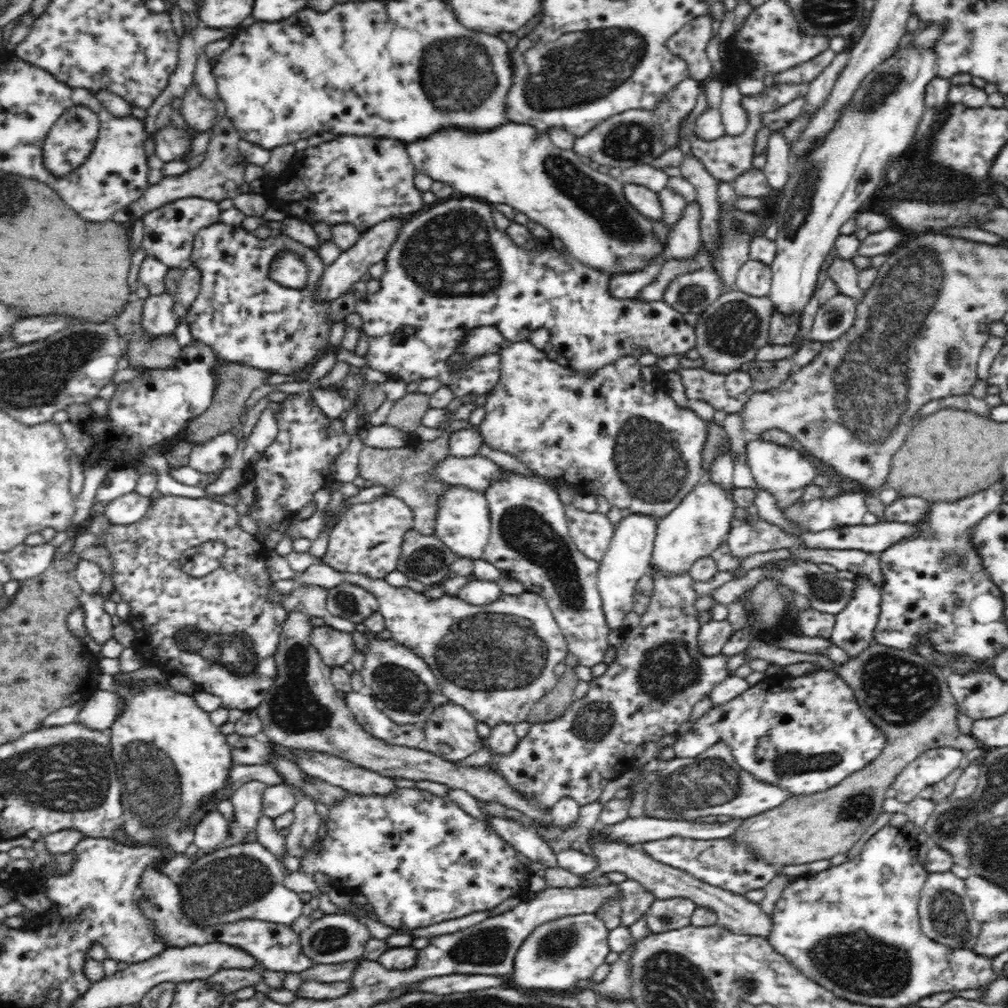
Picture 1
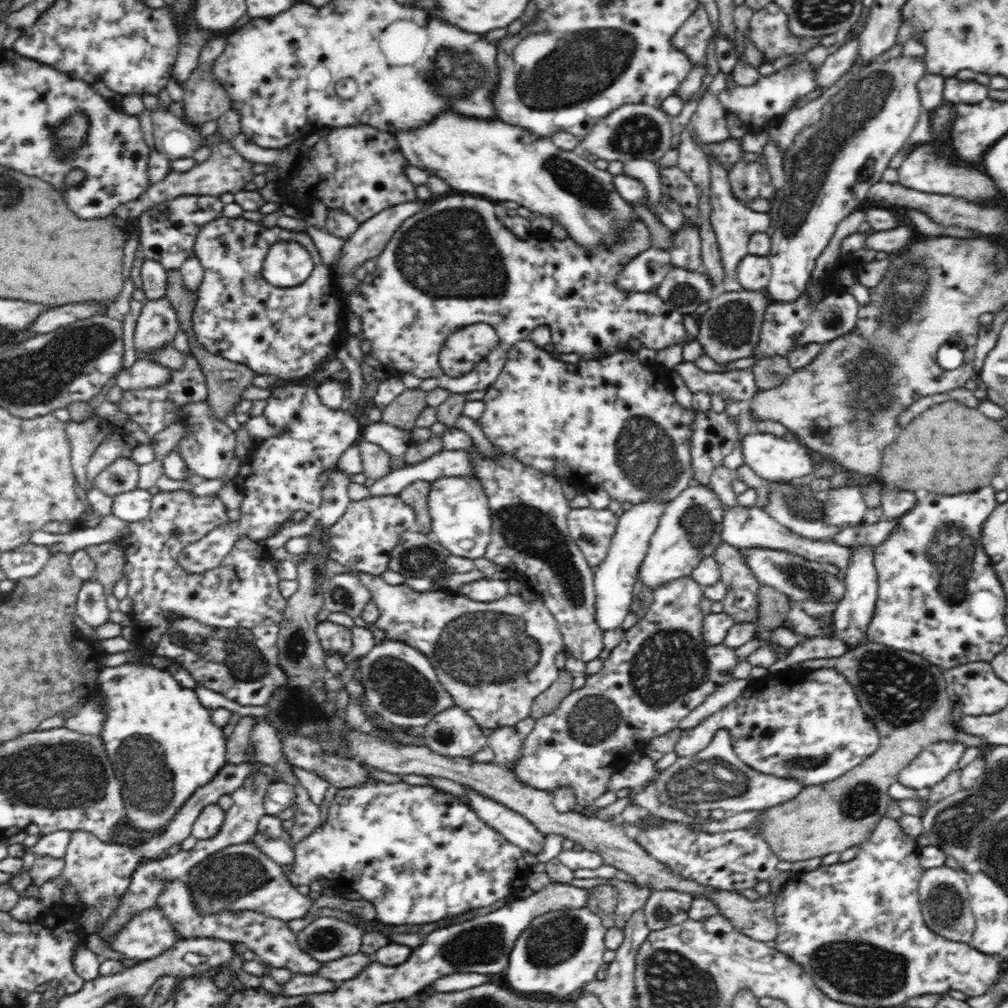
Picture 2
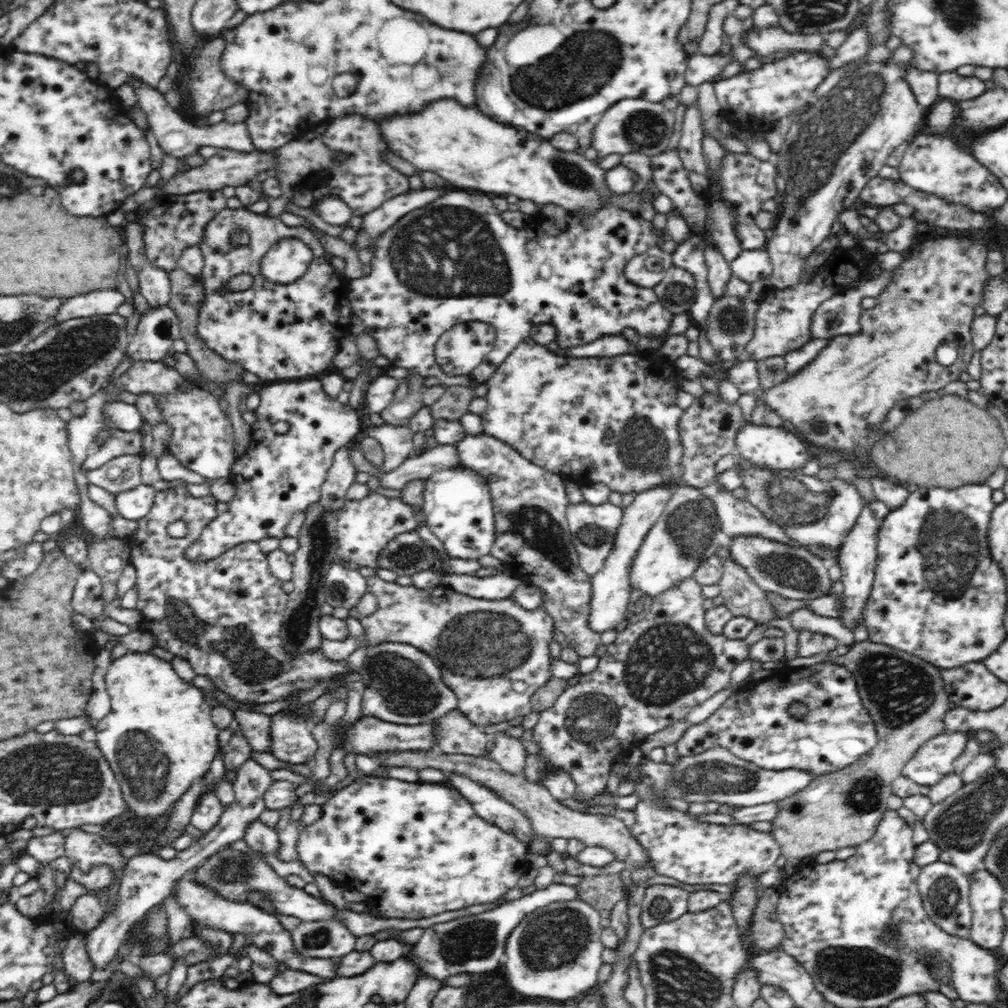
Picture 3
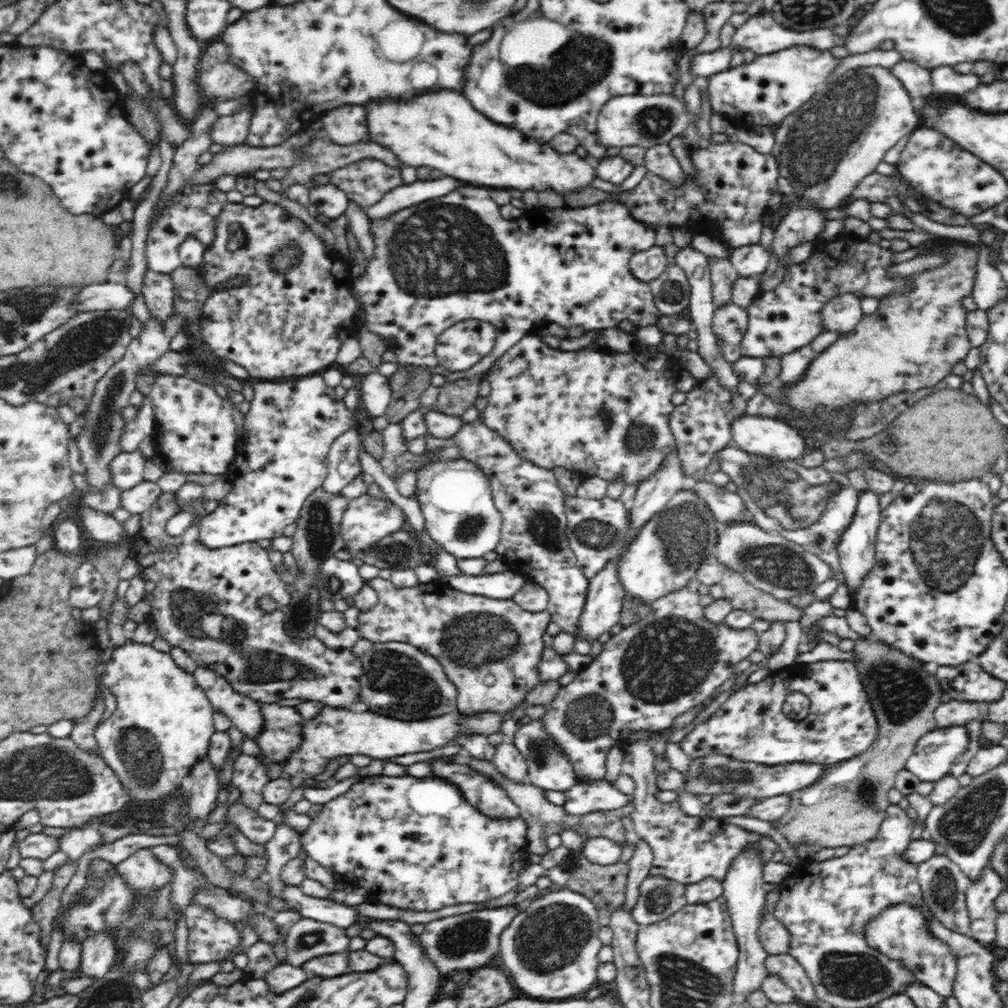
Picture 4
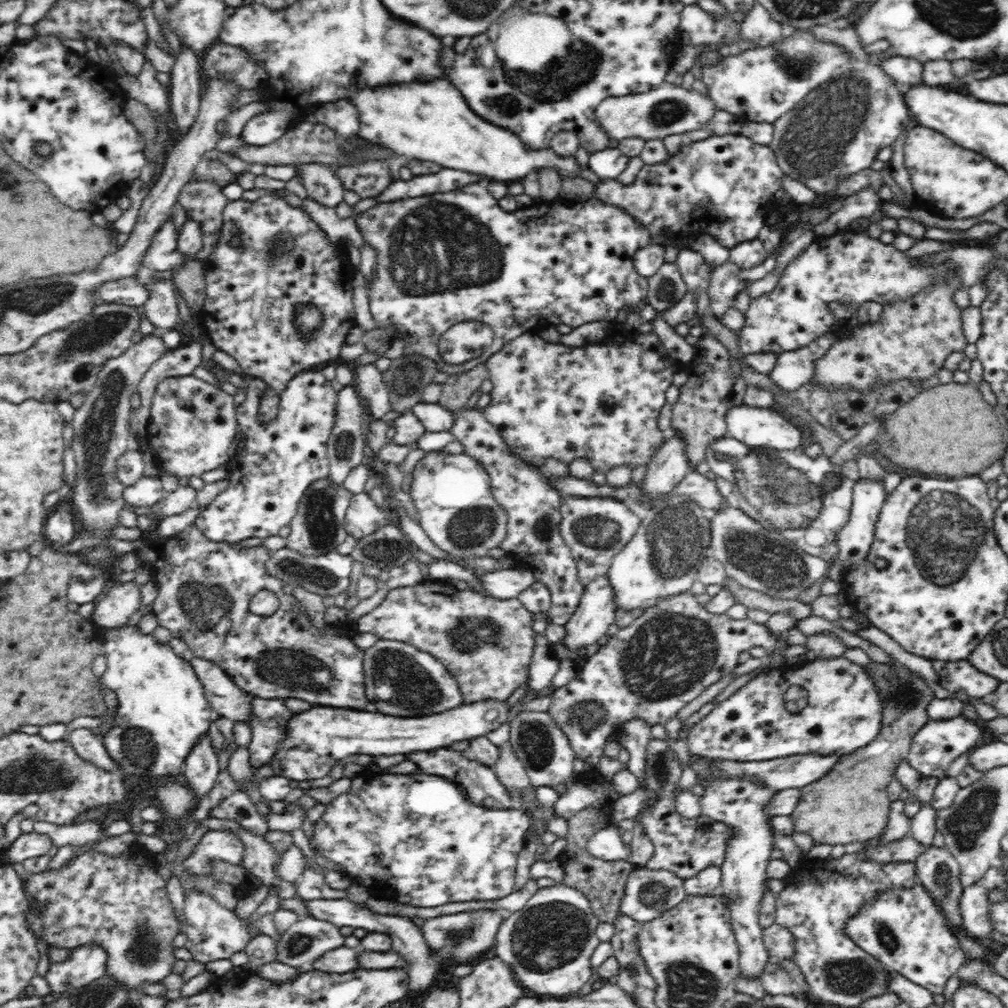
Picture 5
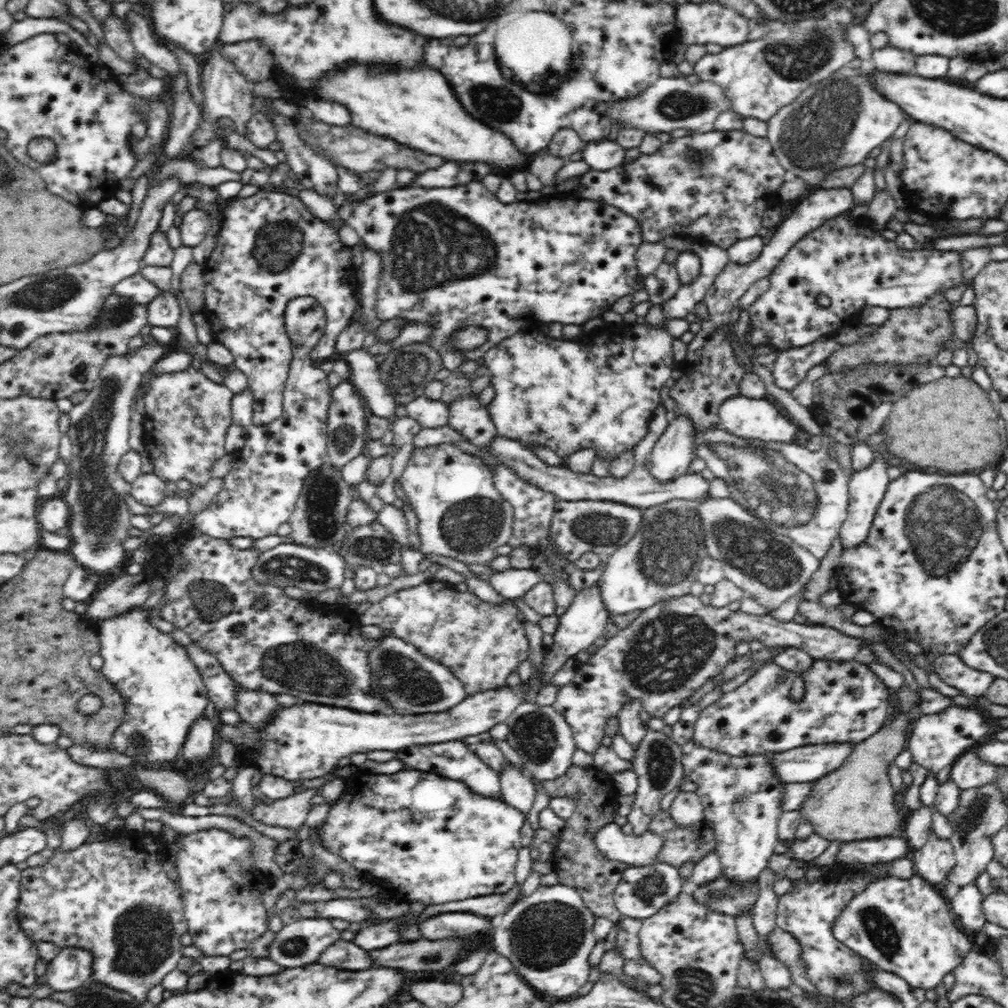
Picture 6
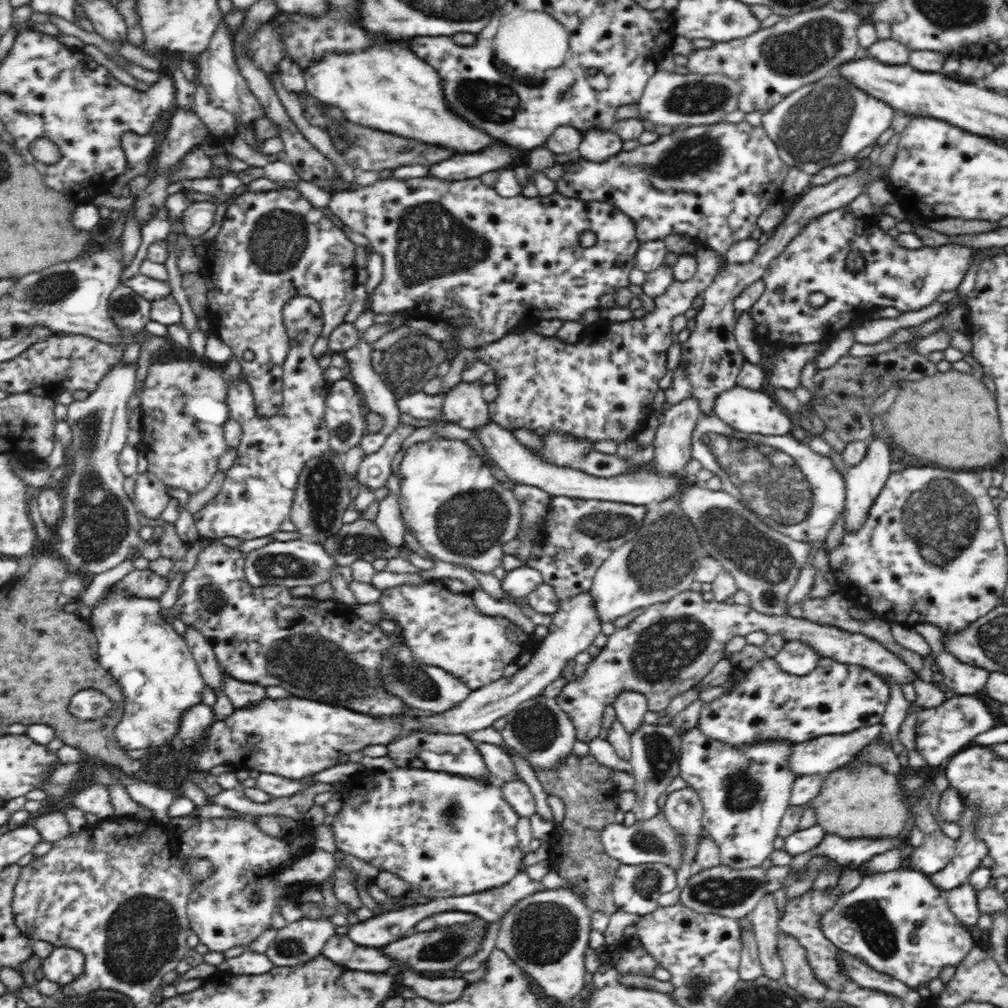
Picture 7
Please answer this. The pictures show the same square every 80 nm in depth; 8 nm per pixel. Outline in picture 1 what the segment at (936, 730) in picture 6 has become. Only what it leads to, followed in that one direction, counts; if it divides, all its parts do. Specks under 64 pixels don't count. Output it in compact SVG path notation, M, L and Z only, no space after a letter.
M949 746L926 750L895 777L892 784L896 790L895 799L909 803L926 786L933 786L963 766L965 754L964 751Z

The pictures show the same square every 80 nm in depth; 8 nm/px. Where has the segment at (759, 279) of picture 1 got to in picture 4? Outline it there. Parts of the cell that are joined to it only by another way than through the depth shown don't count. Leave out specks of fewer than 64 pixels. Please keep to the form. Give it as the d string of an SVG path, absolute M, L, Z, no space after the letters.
M750 244L733 248L729 258L731 266L740 277L754 278L766 272L768 262L770 262L770 253L760 244Z

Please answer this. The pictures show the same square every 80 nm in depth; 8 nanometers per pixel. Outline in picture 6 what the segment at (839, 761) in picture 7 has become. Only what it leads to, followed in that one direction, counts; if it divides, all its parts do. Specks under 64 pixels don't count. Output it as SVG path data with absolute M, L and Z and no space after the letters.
M808 744L773 754L769 765L785 784L813 782L841 767L856 744Z

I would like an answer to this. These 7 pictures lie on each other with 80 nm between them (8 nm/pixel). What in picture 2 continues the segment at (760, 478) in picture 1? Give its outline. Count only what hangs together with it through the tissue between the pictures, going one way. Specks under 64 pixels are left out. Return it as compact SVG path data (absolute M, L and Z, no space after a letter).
M766 433L747 435L742 441L742 453L746 464L758 477L768 483L780 483L783 487L793 487L795 479L806 477L815 469L809 451L796 438L778 438Z

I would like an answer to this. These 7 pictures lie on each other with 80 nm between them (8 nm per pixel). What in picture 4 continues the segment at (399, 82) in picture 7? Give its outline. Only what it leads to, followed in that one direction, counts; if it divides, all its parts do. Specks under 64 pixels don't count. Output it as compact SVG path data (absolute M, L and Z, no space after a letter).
M442 88L440 92L426 92L412 96L410 100L370 100L364 104L368 135L372 142L389 148L406 166L426 166L440 170L440 174L458 178L466 185L520 190L554 190L558 194L570 194L574 190L582 190L592 186L596 169L578 154L562 154L549 144L540 144L536 139L526 138L522 132L512 127L492 122L486 115L478 112L460 92L452 92Z

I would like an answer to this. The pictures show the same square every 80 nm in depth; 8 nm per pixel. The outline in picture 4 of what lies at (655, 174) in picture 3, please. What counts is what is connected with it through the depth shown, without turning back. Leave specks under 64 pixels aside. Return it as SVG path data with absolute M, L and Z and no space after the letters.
M658 144L654 148L648 148L644 154L644 164L651 174L669 180L675 188L682 186L685 174L669 145Z

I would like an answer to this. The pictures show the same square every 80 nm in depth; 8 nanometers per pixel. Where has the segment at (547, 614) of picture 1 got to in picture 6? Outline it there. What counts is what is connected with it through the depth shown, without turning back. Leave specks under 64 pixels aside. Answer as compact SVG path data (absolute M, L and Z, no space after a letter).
M442 581L424 582L418 586L401 589L384 597L381 601L359 616L361 626L374 624L382 630L391 632L392 637L401 638L414 645L424 655L438 660L458 678L467 696L507 686L506 680L518 666L529 658L529 640L524 631L524 614L510 601L501 604L488 603L467 590L457 591L453 586Z

